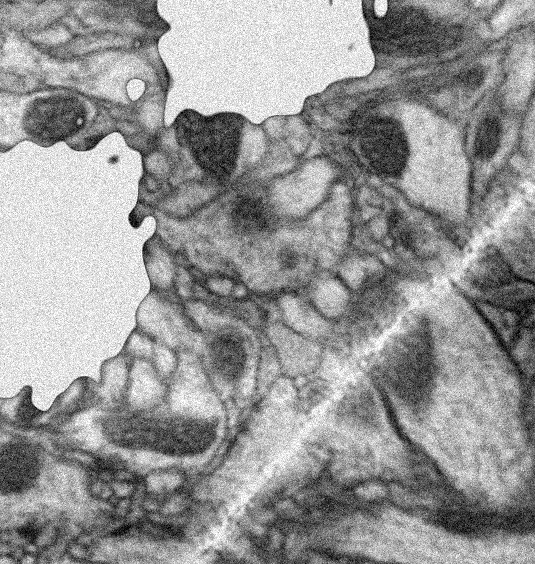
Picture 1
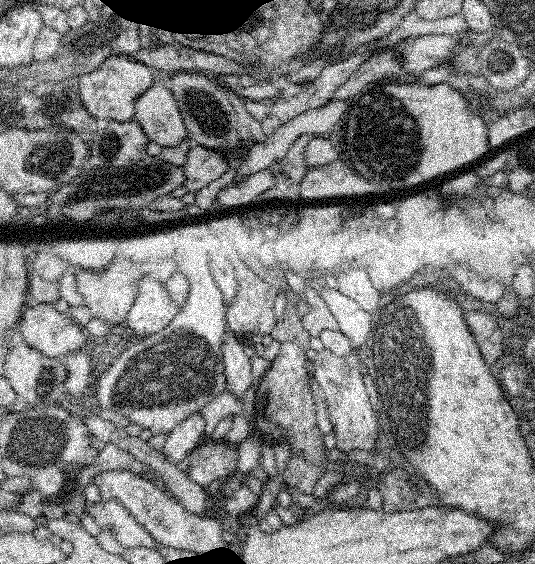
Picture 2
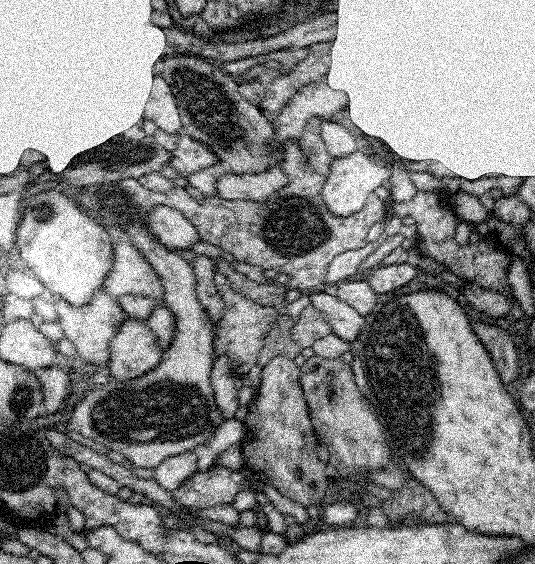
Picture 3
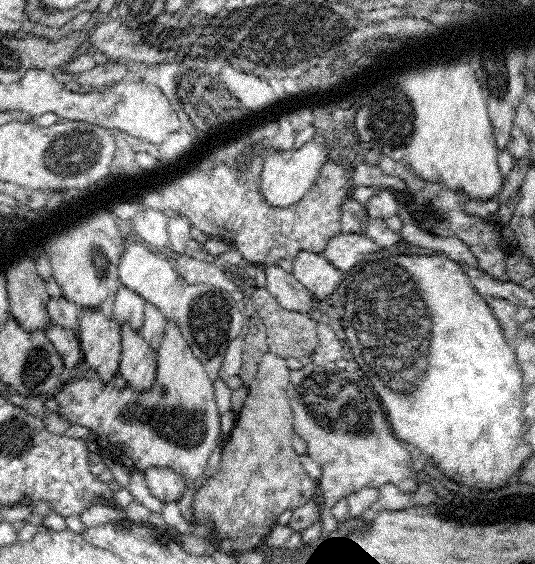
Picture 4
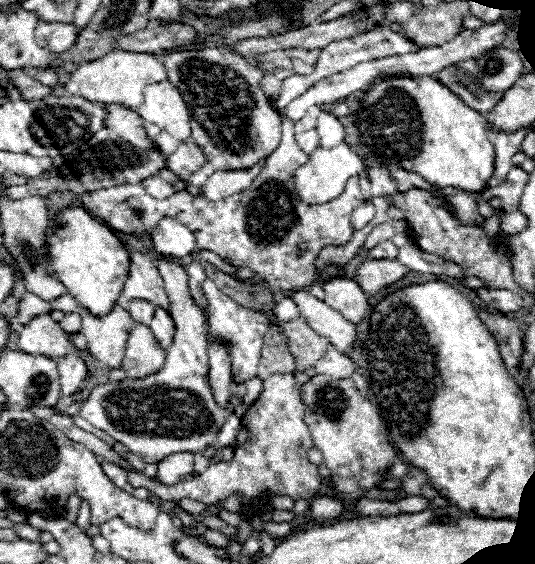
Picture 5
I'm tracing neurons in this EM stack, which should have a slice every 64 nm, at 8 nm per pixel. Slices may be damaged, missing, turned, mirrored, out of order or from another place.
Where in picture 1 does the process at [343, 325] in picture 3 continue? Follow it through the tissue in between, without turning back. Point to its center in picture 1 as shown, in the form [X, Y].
[300, 315]

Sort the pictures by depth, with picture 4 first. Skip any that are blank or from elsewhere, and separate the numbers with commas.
4, 1, 5, 3, 2

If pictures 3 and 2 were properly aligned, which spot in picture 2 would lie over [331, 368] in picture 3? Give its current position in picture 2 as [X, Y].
[341, 366]

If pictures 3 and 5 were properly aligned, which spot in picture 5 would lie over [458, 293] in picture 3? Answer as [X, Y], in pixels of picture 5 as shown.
[463, 292]

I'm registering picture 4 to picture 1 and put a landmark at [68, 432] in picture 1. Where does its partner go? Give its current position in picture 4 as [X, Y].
[70, 403]

